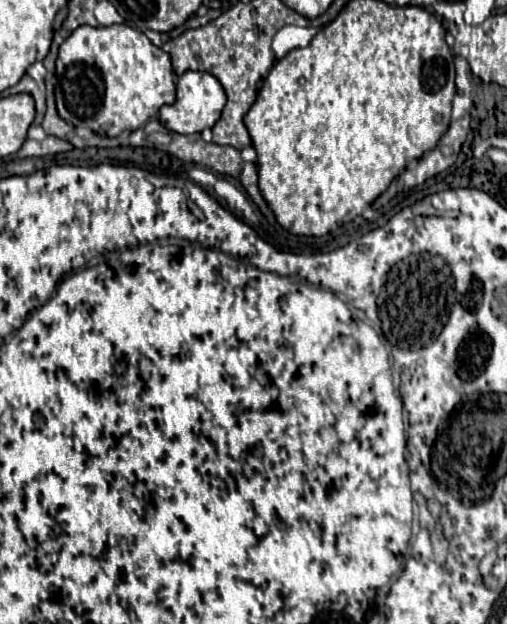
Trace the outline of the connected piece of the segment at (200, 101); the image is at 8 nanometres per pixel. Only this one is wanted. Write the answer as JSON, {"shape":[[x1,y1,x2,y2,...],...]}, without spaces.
{"shape":[[185,71,177,79,175,103,161,107,159,121,161,121,161,125,165,125,173,133,183,133,183,135,201,133,203,129,211,129,219,121,225,101,227,101,227,95,225,95,221,83,213,75,201,73,201,71]]}

